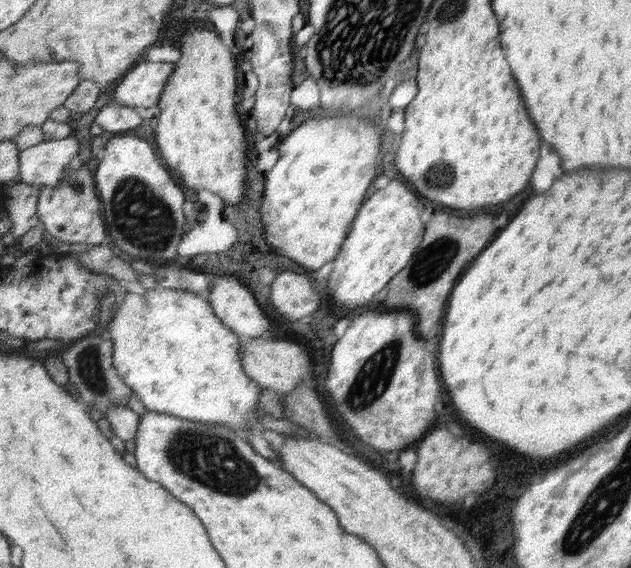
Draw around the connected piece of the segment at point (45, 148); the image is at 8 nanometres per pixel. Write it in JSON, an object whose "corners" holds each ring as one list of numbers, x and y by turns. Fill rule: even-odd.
{"corners":[[74,137,44,140,19,151,19,179,37,190,58,187,66,177,66,167,78,158,80,141]]}

